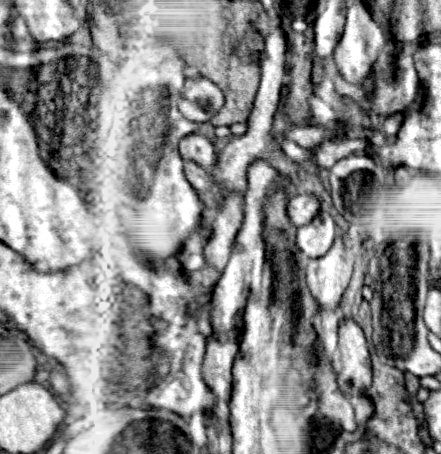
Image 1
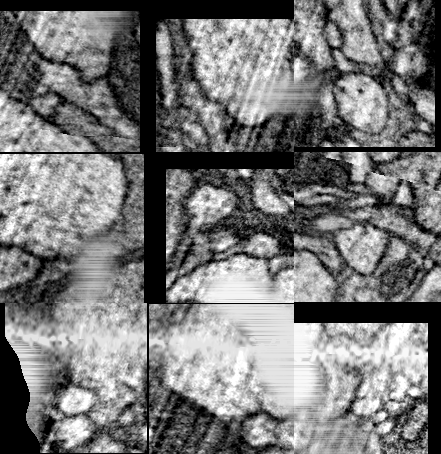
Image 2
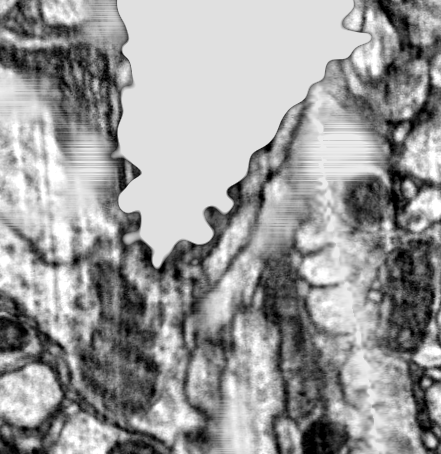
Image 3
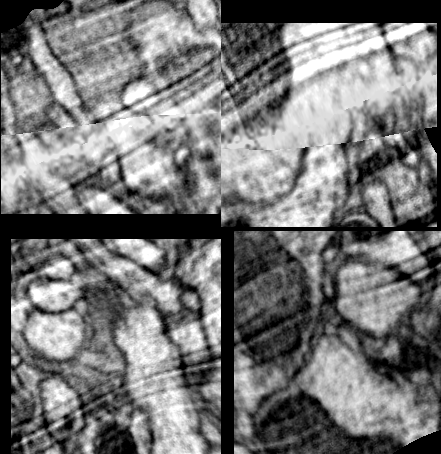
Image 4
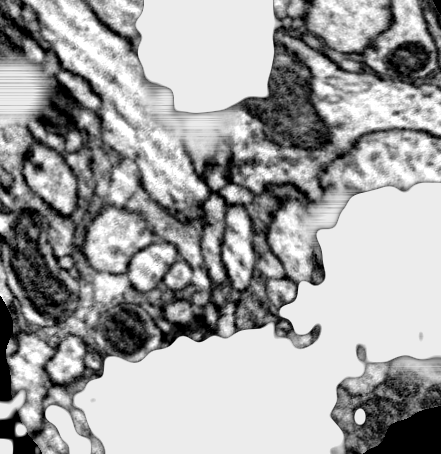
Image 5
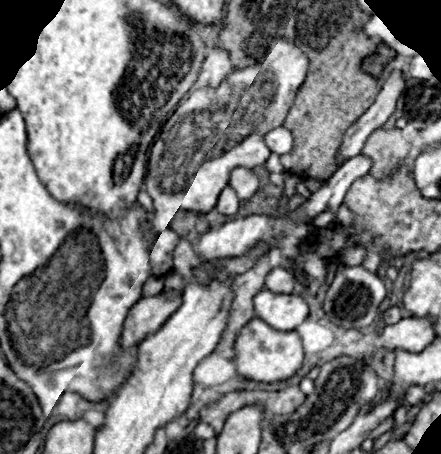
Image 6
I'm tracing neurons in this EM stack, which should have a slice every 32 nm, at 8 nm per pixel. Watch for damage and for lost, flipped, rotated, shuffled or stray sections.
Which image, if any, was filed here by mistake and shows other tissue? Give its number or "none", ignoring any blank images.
2

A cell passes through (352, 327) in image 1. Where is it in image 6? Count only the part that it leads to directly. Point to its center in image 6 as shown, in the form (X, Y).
(238, 442)

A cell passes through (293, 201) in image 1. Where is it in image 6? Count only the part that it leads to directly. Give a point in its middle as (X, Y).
(281, 281)

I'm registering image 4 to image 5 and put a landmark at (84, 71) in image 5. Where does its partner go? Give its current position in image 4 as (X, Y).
(155, 446)

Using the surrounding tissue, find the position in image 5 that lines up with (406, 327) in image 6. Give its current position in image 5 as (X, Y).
(74, 367)

